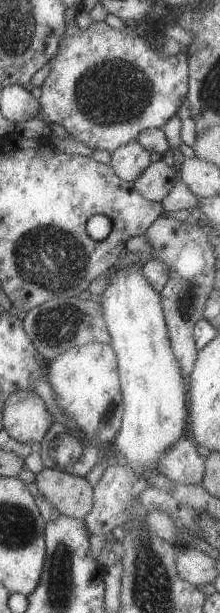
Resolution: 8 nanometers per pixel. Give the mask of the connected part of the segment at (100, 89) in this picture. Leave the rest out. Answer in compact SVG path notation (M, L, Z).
M75 19L66 22L66 33L60 39L59 51L56 56L50 61L51 68L46 75L45 83L42 83L41 96L38 98L43 112L43 121L50 127L54 124L64 127L68 135L71 135L76 141L82 142L86 147L92 150L106 150L112 154L114 149L118 149L120 145L125 145L129 142L134 142L137 135L140 135L146 129L160 128L163 129L164 125L177 115L182 103L187 97L188 83L189 83L189 63L186 52L182 50L177 55L169 55L162 57L160 49L154 50L150 48L148 41L139 37L130 29L130 26L125 27L123 30L112 29L108 23L92 21L88 29L82 31L78 27Z

